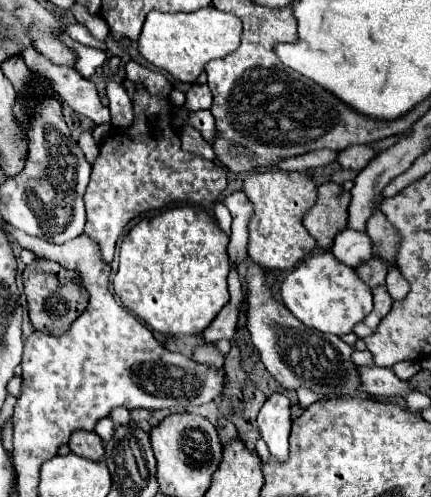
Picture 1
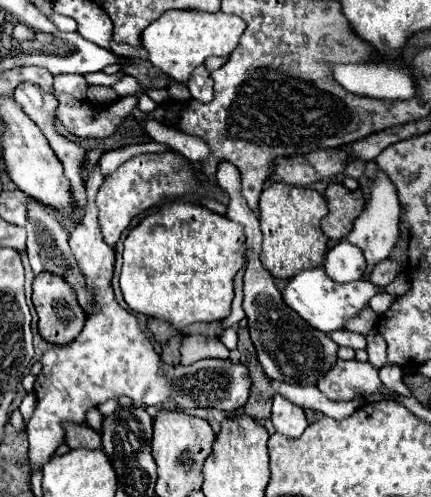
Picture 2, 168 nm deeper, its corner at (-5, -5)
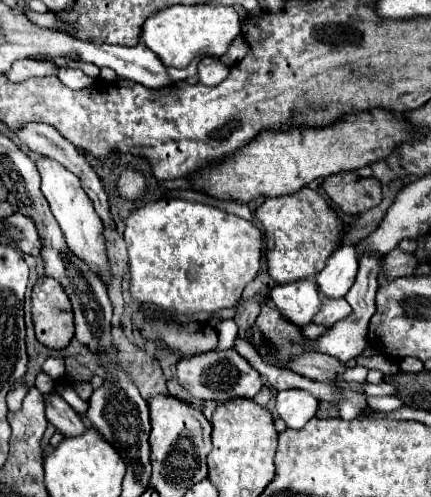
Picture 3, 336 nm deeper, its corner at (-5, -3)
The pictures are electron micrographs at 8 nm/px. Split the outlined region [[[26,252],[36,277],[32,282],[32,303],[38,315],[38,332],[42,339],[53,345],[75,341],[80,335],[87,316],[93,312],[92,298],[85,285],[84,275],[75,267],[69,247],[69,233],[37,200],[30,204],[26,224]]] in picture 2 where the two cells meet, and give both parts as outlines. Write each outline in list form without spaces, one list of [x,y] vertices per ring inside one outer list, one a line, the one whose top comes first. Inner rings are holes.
[[[33,200],[30,204],[28,213],[28,223],[26,224],[27,242],[26,252],[30,262],[30,267],[35,275],[47,272],[54,275],[64,276],[69,285],[72,285],[81,307],[86,315],[93,312],[92,298],[85,285],[84,275],[75,267],[72,253],[69,247],[69,233],[61,227],[60,223],[45,209],[39,205],[37,200]]]
[[[38,273],[32,282],[32,303],[38,315],[38,332],[42,339],[53,345],[64,345],[75,341],[80,335],[87,315],[81,307],[76,291],[64,276],[54,275],[53,273]]]

